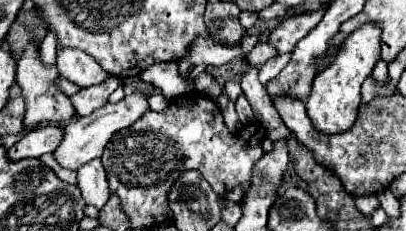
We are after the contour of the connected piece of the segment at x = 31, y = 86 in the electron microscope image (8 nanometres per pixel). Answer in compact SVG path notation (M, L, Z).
M31 41L19 63L17 63L17 83L23 89L23 97L27 103L27 113L25 113L25 127L37 127L41 123L51 123L51 125L61 125L63 121L69 121L75 117L75 109L69 101L69 97L55 85L59 77L57 67L49 67L41 61L41 53L39 53L39 43Z

